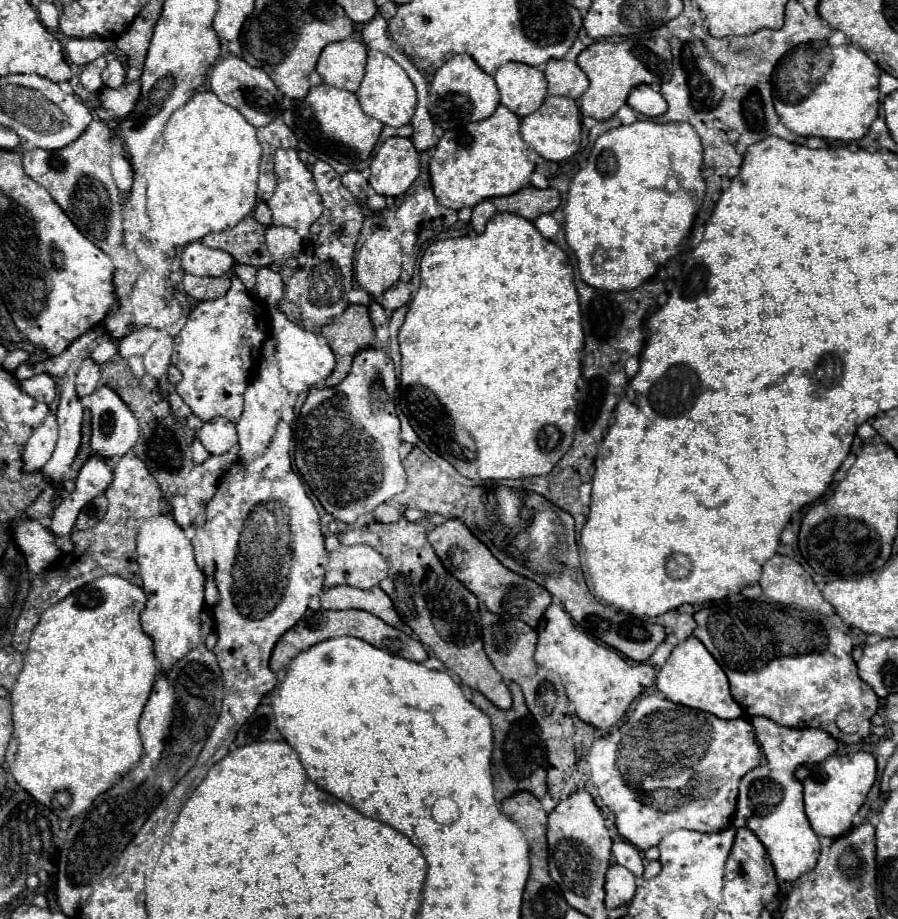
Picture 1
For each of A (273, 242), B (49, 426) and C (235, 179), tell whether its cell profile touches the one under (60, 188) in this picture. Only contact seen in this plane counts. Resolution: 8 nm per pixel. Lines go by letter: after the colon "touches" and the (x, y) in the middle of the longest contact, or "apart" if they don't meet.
A: apart
B: apart
C: touches (116, 227)

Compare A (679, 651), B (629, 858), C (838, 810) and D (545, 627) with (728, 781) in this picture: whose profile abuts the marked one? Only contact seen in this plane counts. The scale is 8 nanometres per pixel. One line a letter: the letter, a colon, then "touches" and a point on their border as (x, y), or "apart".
A: touches (695, 707)
B: touches (632, 843)
C: apart
D: touches (634, 702)

